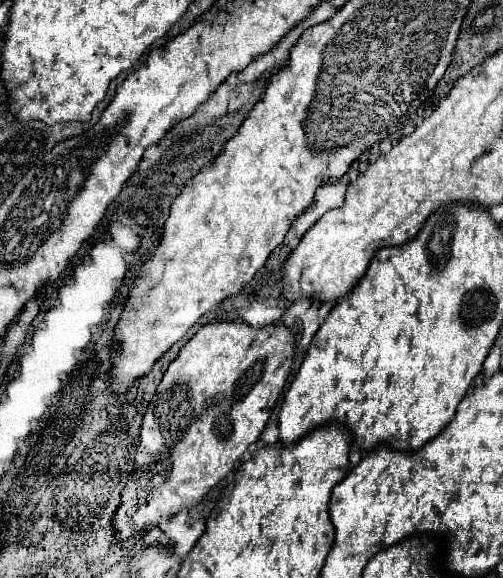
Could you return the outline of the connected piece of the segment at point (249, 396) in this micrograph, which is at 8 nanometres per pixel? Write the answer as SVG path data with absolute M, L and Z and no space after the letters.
M237 320L205 324L169 364L143 418L135 472L115 518L119 540L131 540L139 530L157 526L161 516L201 502L263 432L293 368L295 334L283 322L259 330Z

